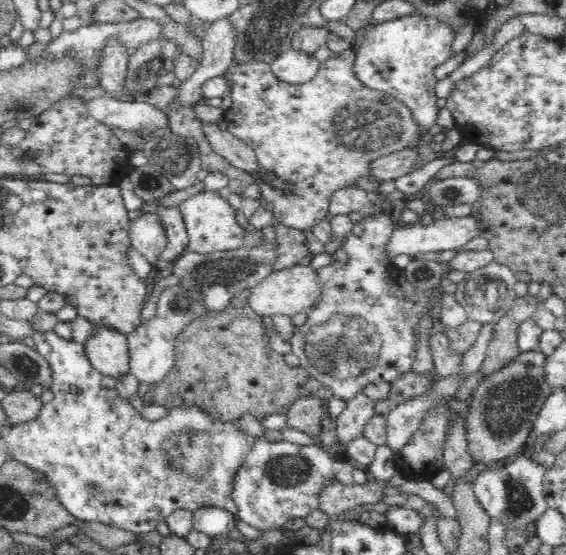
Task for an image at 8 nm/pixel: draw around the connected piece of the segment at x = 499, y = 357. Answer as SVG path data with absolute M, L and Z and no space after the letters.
M527 294L517 298L494 326L494 336L488 343L486 358L480 368L480 380L499 372L519 356L519 326L538 308L536 296Z

